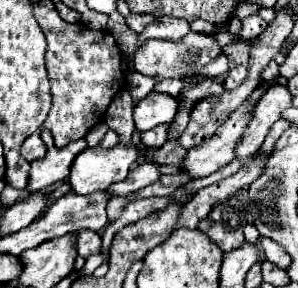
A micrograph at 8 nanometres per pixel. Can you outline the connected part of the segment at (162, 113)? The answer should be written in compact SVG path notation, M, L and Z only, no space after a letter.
M151 91L143 101L135 105L133 119L139 131L149 131L161 123L171 123L173 115L177 115L177 103L167 93Z

